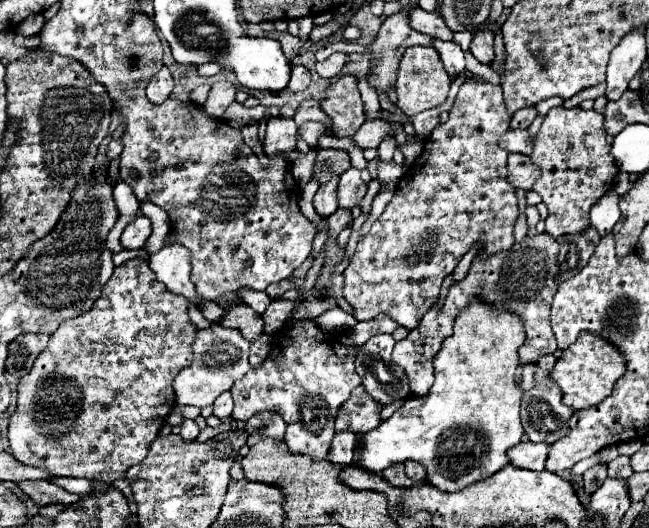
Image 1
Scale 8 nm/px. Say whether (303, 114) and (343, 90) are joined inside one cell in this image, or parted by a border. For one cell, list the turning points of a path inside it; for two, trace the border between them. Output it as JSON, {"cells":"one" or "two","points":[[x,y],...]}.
{"cells":"two","points":[[321,102],[320,107],[323,109],[323,112],[325,112],[325,114],[328,114],[330,116],[330,119],[332,121],[332,127],[330,130]]}

